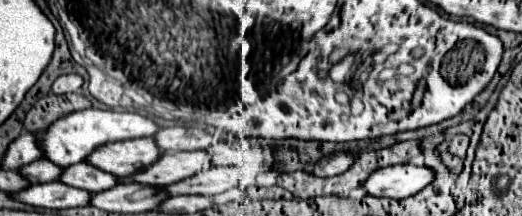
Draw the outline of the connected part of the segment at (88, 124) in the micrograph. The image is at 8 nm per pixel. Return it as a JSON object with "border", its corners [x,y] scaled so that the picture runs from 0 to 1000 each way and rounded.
{"border":[[[169,500],[157,519],[142,519],[142,537],[123,537],[111,556],[111,574],[100,574],[84,620],[77,620],[80,694],[88,704],[88,731],[100,741],[111,769],[138,769],[149,750],[169,741],[169,722],[211,657],[249,648],[249,639],[276,639],[295,630],[307,602],[307,583],[287,556],[284,537],[272,537],[264,519],[226,519],[226,509],[192,509],[192,500]]]}

